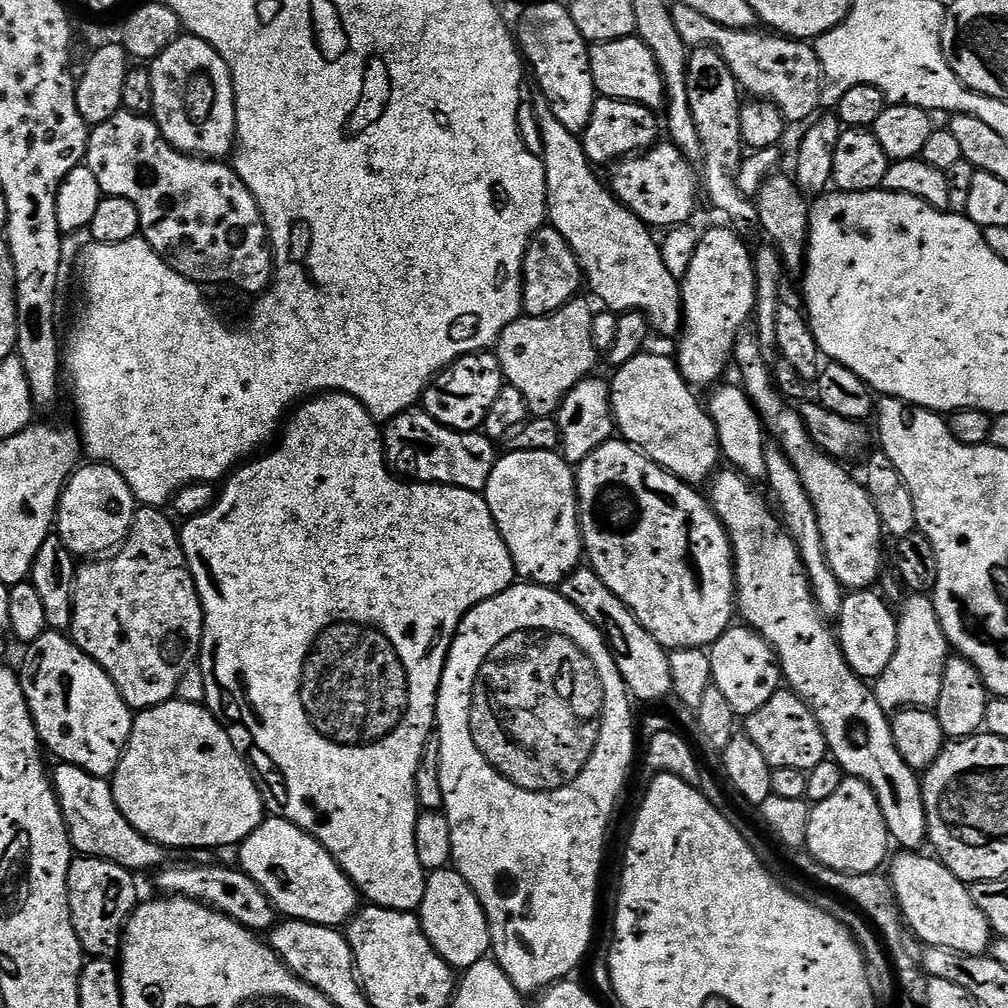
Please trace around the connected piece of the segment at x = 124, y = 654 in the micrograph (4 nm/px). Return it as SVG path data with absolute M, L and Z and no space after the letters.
M137 507L128 539L118 551L95 562L81 563L72 584L72 641L110 674L118 694L133 710L153 708L173 699L182 674L197 663L200 654L204 611L192 572L184 560L177 525L172 525L171 519L167 511L159 508Z

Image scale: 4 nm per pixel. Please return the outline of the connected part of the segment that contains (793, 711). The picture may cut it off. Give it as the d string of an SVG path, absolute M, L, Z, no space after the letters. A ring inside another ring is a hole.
M781 690L766 702L754 714L746 718L746 735L762 750L766 762L771 768L789 768L790 770L802 770L808 773L811 768L818 766L829 755L828 744L824 741L824 731L820 729L820 723L816 715L801 696L797 696L791 690Z

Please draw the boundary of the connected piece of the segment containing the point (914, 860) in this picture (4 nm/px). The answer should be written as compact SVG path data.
M908 850L900 854L904 856L891 861L890 879L896 904L911 935L929 948L945 948L951 952L960 952L963 956L985 955L994 939L994 933L988 925L986 914L982 914L982 910L978 910L972 901L969 885L957 878L939 859L920 854L916 850Z

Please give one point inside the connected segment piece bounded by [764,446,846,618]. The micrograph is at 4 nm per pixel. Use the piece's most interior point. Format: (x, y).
(796, 512)

